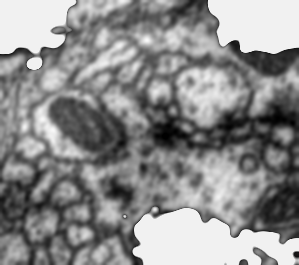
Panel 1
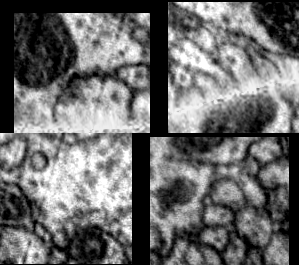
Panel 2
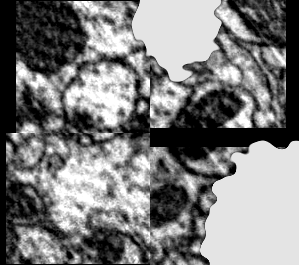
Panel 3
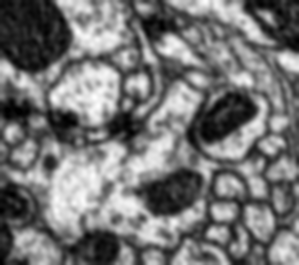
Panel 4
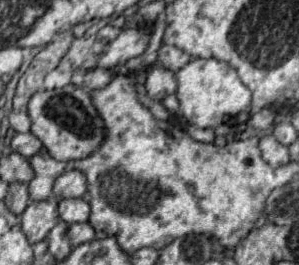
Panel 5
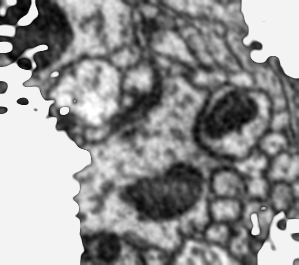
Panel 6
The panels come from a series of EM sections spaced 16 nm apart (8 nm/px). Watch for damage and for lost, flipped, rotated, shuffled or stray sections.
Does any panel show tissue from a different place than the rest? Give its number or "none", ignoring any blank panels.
none

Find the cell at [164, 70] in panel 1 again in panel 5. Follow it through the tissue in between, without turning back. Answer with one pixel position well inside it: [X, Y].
[171, 58]

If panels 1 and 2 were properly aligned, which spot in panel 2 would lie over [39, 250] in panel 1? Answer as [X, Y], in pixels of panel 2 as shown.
[255, 253]

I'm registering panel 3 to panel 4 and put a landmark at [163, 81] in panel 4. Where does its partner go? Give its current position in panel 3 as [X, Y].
[150, 76]

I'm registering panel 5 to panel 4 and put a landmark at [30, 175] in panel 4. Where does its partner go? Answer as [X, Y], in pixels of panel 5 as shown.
[268, 175]

